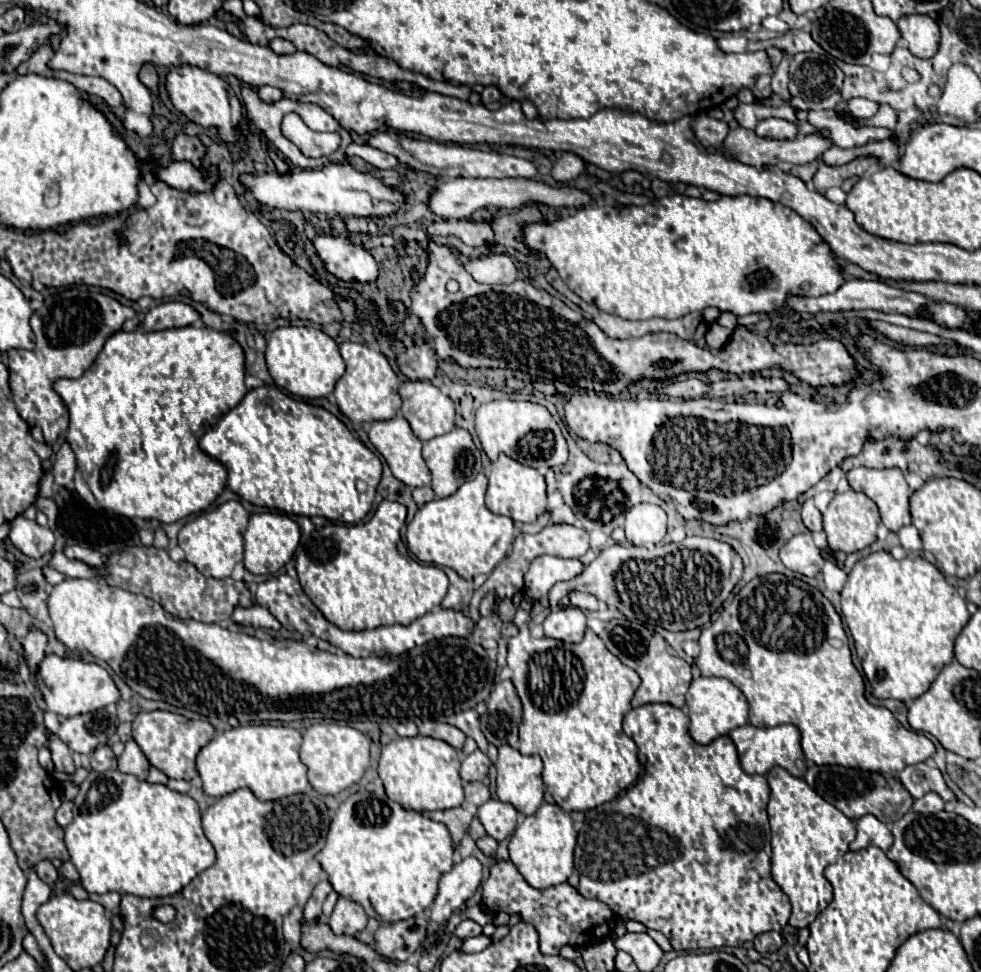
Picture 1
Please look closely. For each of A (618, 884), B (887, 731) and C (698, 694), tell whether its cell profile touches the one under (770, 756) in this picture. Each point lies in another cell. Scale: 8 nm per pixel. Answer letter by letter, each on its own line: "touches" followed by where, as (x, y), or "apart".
A: touches (739, 759)
B: touches (775, 725)
C: touches (737, 727)

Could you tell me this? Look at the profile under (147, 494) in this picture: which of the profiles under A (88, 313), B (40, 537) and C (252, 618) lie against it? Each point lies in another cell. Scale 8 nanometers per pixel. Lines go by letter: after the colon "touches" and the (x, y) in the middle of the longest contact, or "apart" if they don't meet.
A: touches (81, 375)
B: apart
C: apart

